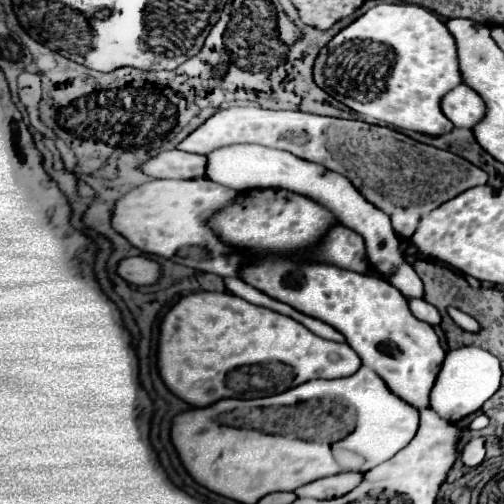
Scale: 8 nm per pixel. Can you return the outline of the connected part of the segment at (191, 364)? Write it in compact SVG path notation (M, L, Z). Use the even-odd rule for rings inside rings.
M229 292L189 294L171 308L161 326L161 376L171 392L193 406L209 406L233 396L271 396L313 378L349 376L359 366L361 360L349 344L325 340L293 322L293 318L261 310L261 306L253 306Z

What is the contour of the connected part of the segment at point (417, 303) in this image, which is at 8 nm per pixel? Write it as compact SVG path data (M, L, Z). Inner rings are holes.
M405 298L405 300L409 304L409 310L416 318L431 324L431 326L439 326L441 324L441 312L433 304L429 304L423 298Z

